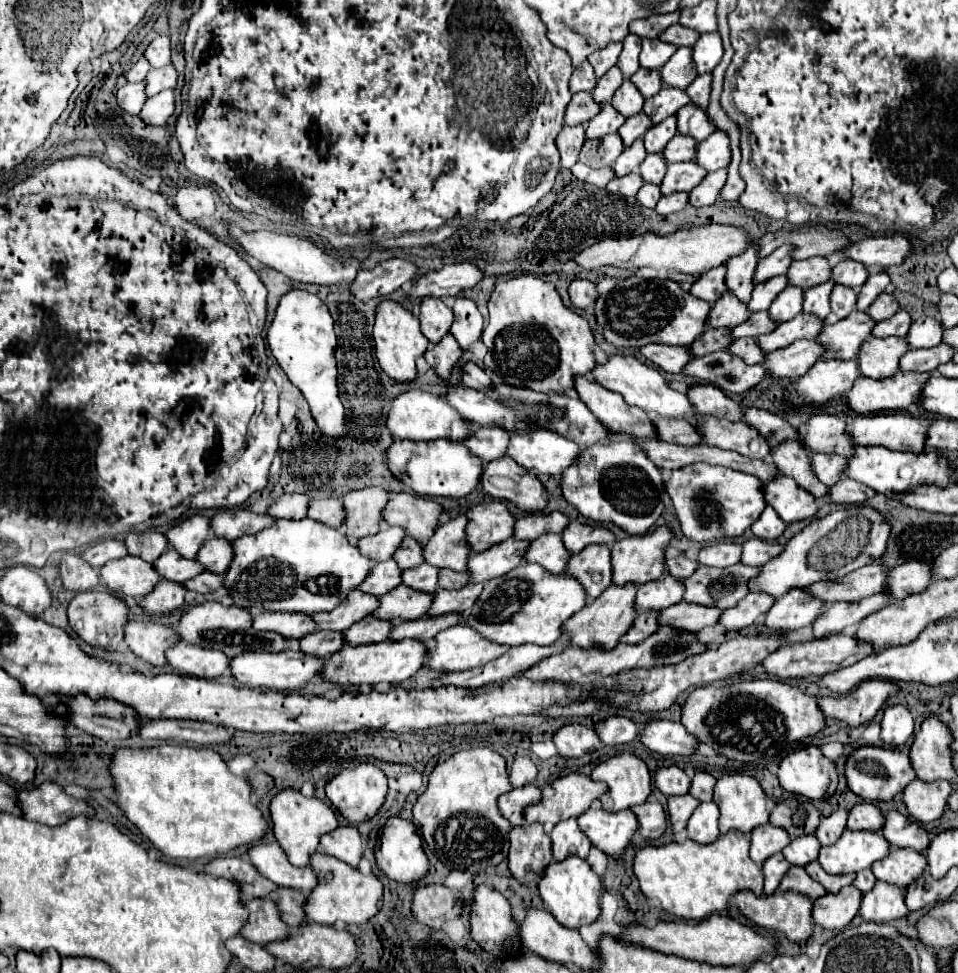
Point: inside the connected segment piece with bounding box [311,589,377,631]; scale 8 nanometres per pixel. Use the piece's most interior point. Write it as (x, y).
(357, 605)

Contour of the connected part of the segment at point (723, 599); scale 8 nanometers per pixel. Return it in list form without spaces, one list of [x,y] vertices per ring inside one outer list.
[[[743,563],[731,565],[727,569],[715,567],[699,567],[691,577],[681,579],[685,585],[683,601],[705,605],[705,607],[719,607],[721,611],[735,607],[747,593],[747,579],[755,577],[759,569],[751,569]]]

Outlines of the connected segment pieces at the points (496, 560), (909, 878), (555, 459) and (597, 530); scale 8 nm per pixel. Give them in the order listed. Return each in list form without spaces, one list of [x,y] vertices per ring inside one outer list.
[[[511,537],[483,553],[469,555],[469,583],[483,583],[519,567],[523,563],[523,553],[527,551],[527,545],[529,541],[515,541]]]
[[[893,847],[891,857],[877,861],[871,869],[879,881],[905,889],[923,875],[925,867],[927,867],[927,857],[923,853],[913,851],[913,849],[895,849]]]
[[[537,429],[535,433],[511,433],[507,455],[527,469],[537,469],[543,475],[563,475],[579,459],[579,445],[561,437],[555,431]]]
[[[571,521],[565,531],[563,531],[563,545],[569,553],[579,553],[583,551],[587,545],[593,545],[593,543],[601,543],[601,545],[607,545],[611,547],[615,543],[615,535],[601,527],[601,525],[583,525],[583,523],[577,523],[577,521]]]

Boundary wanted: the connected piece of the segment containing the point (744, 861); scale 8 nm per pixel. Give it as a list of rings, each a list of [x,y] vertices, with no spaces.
[[[731,831],[711,845],[699,845],[687,839],[685,843],[643,847],[635,857],[635,875],[647,899],[659,901],[675,917],[699,921],[723,911],[729,897],[739,891],[749,889],[755,895],[763,895],[763,871],[761,865],[751,861],[749,845],[749,835]]]

